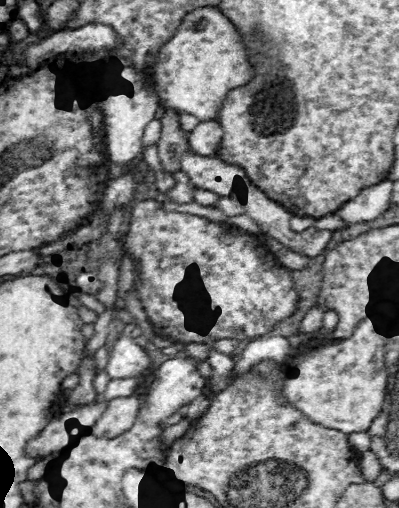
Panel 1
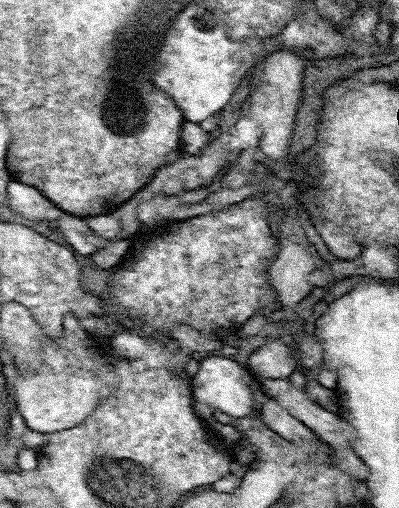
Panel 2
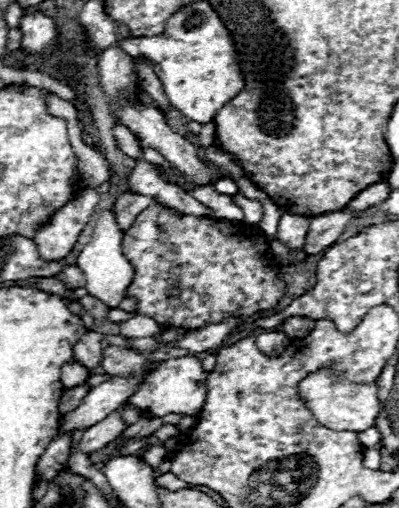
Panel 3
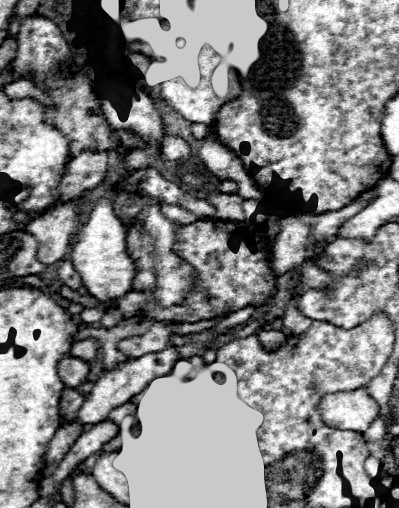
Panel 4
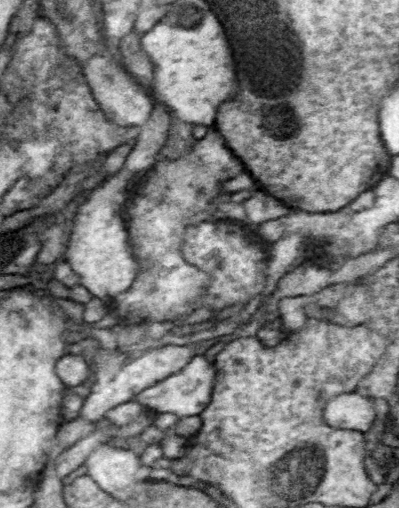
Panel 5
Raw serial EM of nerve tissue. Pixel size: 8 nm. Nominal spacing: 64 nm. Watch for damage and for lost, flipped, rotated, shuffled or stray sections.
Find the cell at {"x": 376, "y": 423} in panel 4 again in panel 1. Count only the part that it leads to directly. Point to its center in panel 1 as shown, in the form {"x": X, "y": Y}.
{"x": 361, "y": 442}

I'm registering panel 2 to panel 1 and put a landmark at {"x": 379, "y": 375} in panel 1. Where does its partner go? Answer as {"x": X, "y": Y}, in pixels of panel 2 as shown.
{"x": 19, "y": 375}

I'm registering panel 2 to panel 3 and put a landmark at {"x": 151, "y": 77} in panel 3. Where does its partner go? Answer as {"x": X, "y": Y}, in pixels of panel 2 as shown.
{"x": 247, "y": 77}

